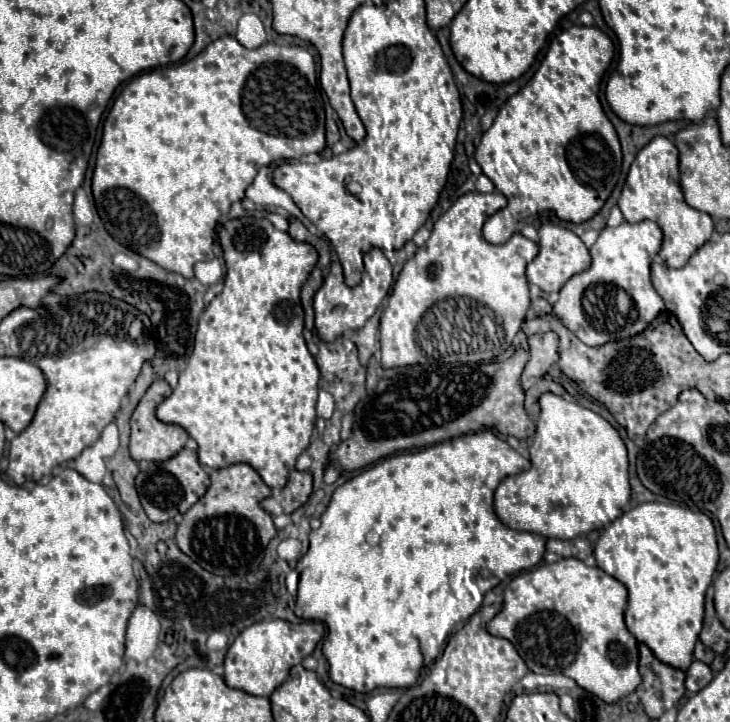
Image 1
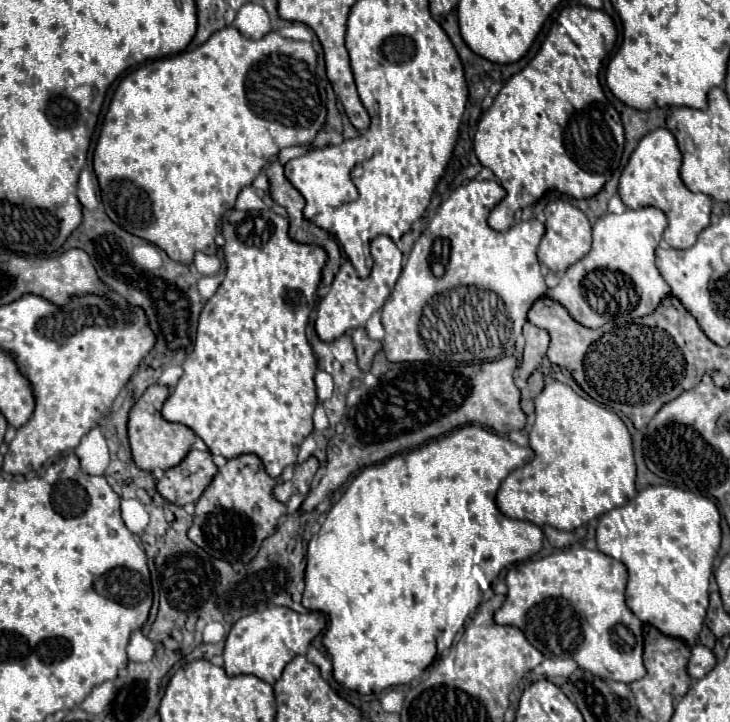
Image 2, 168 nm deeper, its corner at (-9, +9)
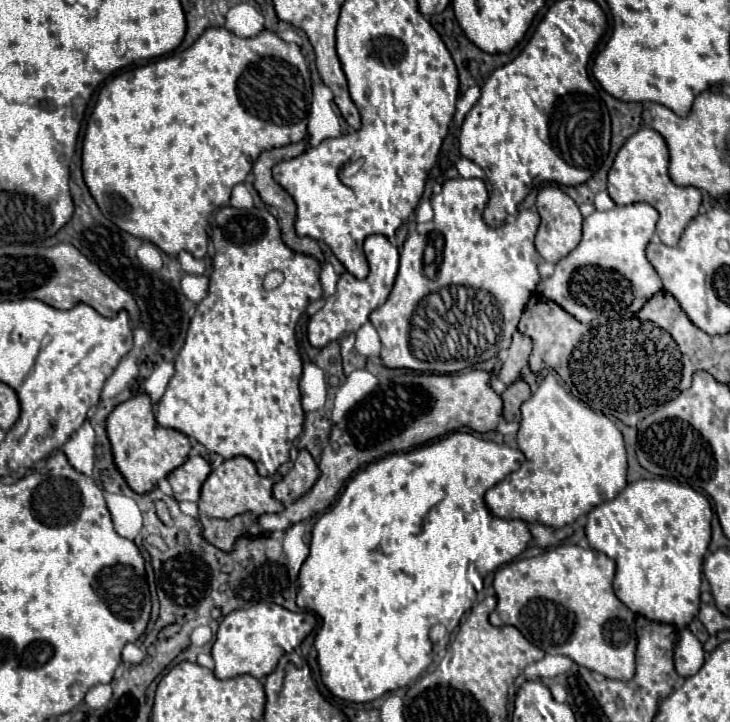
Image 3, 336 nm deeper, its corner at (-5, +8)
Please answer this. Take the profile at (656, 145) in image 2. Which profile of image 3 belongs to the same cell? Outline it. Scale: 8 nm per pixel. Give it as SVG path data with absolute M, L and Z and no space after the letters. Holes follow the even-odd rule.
M641 127L637 133L633 133L623 147L619 149L609 175L607 175L607 193L617 205L629 205L629 203L649 203L659 211L657 221L657 235L665 245L675 245L687 227L687 221L697 215L701 205L701 193L695 187L679 187L671 181L669 173L669 151L665 145L665 139L651 127Z

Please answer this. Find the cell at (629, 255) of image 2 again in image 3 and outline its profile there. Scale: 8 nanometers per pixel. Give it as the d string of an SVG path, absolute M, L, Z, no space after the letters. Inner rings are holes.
M631 203L623 207L613 207L609 211L595 211L583 219L581 243L555 265L555 273L549 279L539 281L537 291L547 299L555 301L567 313L571 313L581 323L591 323L597 317L625 319L625 313L637 313L657 291L663 289L659 275L645 257L645 247L655 231L659 213L649 203Z

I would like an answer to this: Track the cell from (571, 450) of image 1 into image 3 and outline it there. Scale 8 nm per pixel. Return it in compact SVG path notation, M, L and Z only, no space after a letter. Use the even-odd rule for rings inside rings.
M547 375L539 389L521 405L521 427L517 431L517 445L525 455L519 471L507 475L485 493L485 503L495 517L521 519L525 523L541 521L547 527L563 527L573 523L579 515L587 515L597 503L603 503L627 485L627 455L623 435L617 425L603 413L589 409L583 401L567 393L553 375Z

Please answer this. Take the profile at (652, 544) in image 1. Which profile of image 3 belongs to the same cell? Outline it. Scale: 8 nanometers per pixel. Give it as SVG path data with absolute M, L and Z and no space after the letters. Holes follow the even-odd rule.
M639 479L639 481L633 481L629 483L615 499L611 501L605 501L601 505L597 505L591 513L587 513L587 525L585 525L585 535L587 535L587 541L589 541L589 547L595 549L595 551L601 551L605 555L609 555L611 559L615 559L615 581L613 581L613 589L615 589L615 595L633 611L633 613L639 613L651 621L661 621L661 623L671 623L679 629L687 627L689 621L697 615L699 611L699 587L701 587L701 567L703 567L703 555L709 547L709 541L711 541L711 505L707 501L705 495L701 495L699 491L691 489L691 487L683 487L683 485L677 485L677 483L671 483L671 481L665 481L665 479Z

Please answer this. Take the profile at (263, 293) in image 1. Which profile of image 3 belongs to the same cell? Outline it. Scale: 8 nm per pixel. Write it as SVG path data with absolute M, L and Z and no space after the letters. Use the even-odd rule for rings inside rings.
M221 207L213 221L211 239L215 245L215 257L209 293L197 305L185 345L175 359L175 375L157 403L155 419L161 427L197 439L209 453L217 453L223 459L237 455L249 457L257 471L267 477L273 475L281 463L289 461L289 449L295 437L303 431L305 413L299 401L303 363L295 343L295 325L307 309L309 299L317 301L323 295L319 283L321 267L317 259L297 253L281 241L279 223L267 209ZM273 269L281 271L285 281L275 291L265 291L263 277Z

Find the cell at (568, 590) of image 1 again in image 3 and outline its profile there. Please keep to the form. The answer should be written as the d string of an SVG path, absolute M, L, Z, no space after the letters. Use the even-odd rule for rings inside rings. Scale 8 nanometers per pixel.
M563 543L537 557L517 559L501 569L497 569L493 579L493 589L497 595L497 607L491 613L489 621L493 625L513 625L517 627L527 641L543 649L545 653L559 653L573 659L577 665L583 665L591 671L597 671L609 679L627 681L635 675L635 613L623 605L613 593L615 561L605 553L583 549L579 545Z

